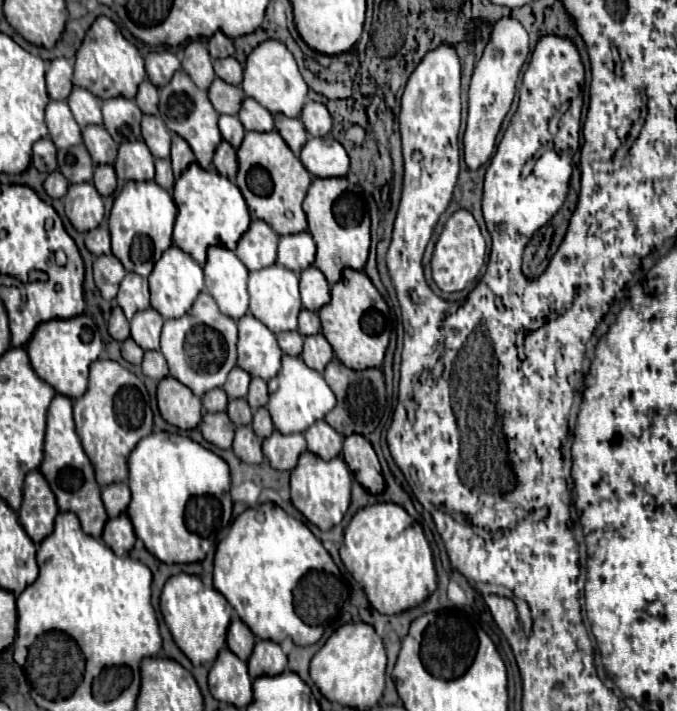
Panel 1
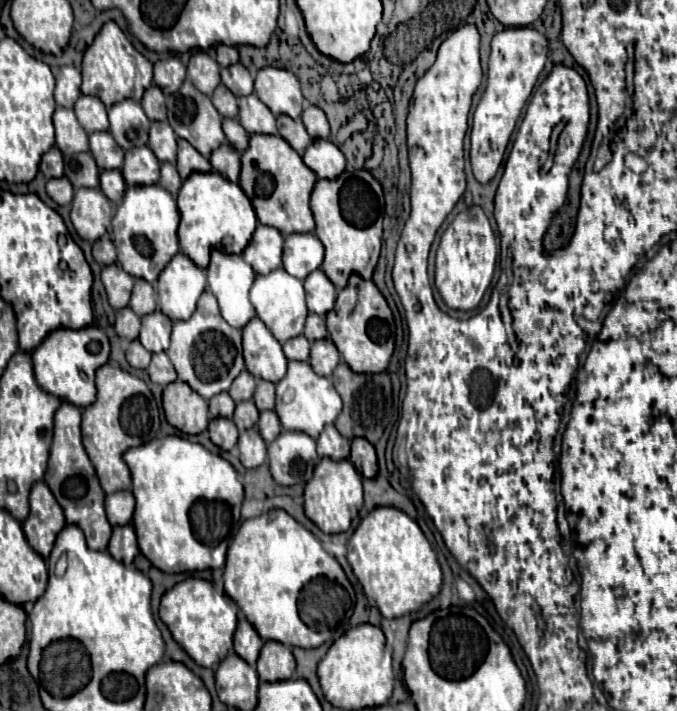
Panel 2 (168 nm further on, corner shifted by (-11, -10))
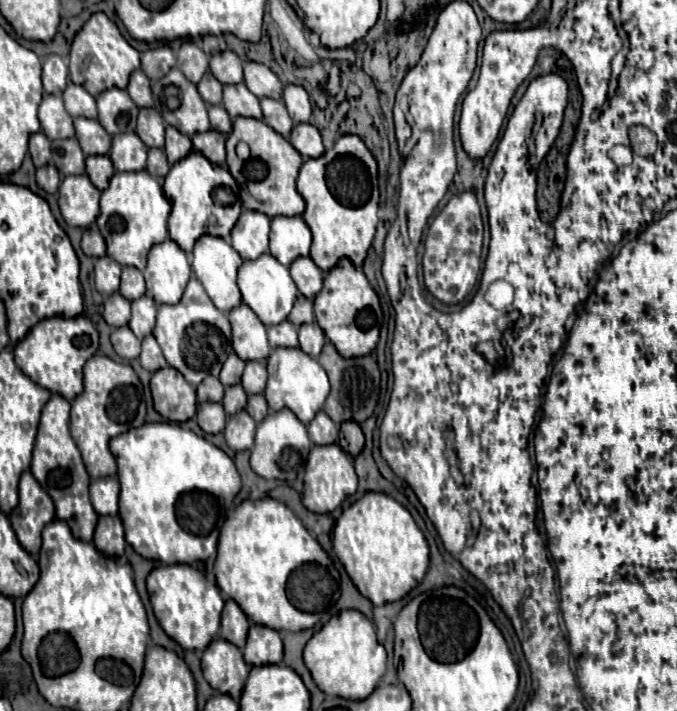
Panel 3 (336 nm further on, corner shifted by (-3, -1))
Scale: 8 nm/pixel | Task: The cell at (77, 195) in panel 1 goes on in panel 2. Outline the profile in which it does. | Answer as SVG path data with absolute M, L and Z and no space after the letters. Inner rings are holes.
M78 188L72 200L70 218L78 236L94 242L102 238L110 228L112 222L110 200L98 188Z

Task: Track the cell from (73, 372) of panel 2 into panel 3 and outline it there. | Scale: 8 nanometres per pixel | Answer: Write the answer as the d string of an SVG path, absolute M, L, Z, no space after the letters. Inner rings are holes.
M84 315L74 319L50 317L42 319L32 331L14 347L16 365L38 385L66 399L74 399L82 391L82 367L98 351L98 331Z

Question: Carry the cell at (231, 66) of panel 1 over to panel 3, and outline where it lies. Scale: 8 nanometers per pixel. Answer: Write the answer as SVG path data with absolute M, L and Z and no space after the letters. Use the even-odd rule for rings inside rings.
M222 51L222 53L212 55L210 71L222 85L240 83L244 79L242 77L242 61L232 51Z

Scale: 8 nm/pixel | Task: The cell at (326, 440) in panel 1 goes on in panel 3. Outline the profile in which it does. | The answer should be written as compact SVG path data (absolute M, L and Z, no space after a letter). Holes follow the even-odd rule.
M318 411L316 417L312 419L312 423L308 425L308 435L310 435L312 443L316 443L316 445L336 443L338 433L340 433L340 425L332 423L332 419L328 419L328 415L324 411Z

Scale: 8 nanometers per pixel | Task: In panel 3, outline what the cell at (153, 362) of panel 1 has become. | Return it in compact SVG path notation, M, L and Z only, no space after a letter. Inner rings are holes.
M148 335L148 337L142 339L140 363L142 363L142 367L144 367L146 371L150 371L150 373L154 373L154 371L158 371L158 369L162 369L162 367L168 365L166 359L164 359L164 355L162 355L160 345L158 345L156 339L154 339L154 335Z

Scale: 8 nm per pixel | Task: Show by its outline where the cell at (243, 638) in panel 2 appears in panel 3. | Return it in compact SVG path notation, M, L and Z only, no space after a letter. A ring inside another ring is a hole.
M228 599L222 611L222 629L220 629L220 637L228 639L230 643L234 643L236 647L244 649L246 643L246 635L248 635L248 617L244 615L244 611L238 607L236 601Z

